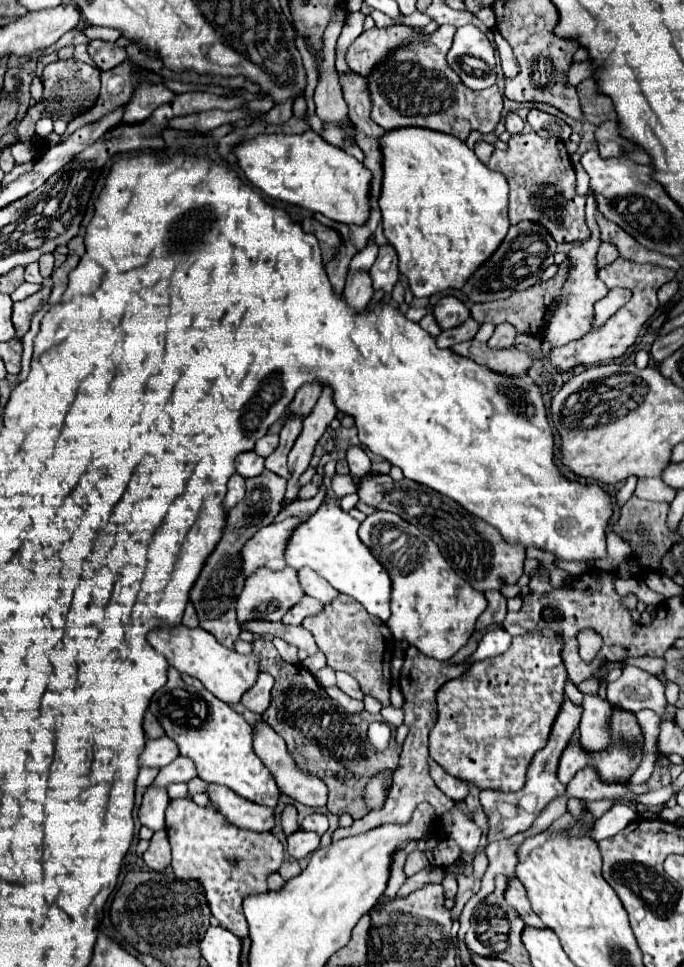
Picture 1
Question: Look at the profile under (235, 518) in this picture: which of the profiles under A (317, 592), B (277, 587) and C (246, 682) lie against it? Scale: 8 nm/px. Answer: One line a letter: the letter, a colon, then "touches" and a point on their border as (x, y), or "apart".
A: apart
B: touches (236, 602)
C: touches (215, 638)

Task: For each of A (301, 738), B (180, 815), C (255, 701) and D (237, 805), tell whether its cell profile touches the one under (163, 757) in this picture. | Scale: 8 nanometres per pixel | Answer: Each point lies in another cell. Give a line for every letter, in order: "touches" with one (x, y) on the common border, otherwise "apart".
A: apart
B: apart
C: apart
D: apart

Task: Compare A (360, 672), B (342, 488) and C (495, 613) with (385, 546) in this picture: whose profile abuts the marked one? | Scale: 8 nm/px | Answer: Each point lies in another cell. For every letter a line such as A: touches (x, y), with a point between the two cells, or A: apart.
A: touches (391, 632)
B: apart
C: touches (482, 612)

